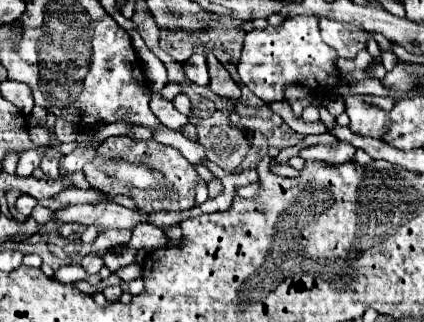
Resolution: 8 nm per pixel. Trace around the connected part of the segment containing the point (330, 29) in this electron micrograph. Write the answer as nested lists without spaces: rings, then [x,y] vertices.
[[[319,17],[321,37],[327,45],[331,45],[339,57],[355,57],[359,49],[365,49],[367,33],[351,23],[343,21],[331,21],[327,17]]]

